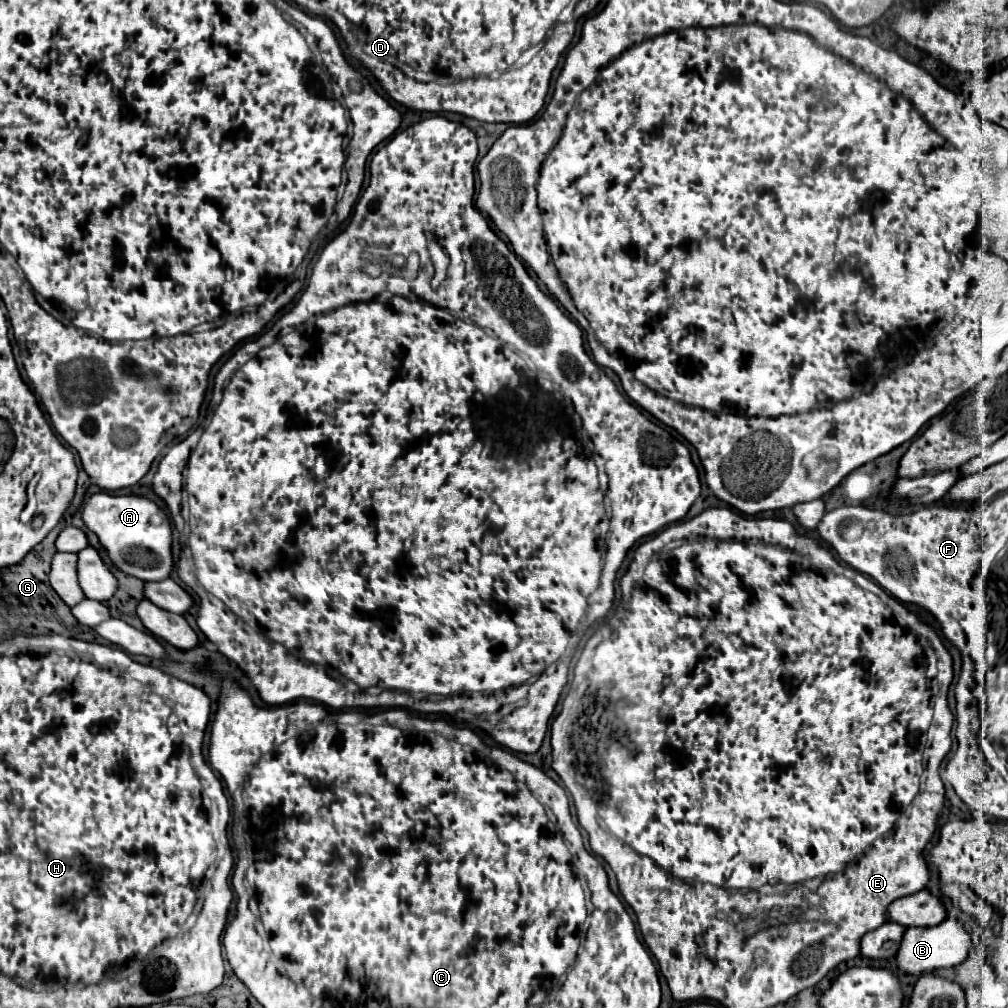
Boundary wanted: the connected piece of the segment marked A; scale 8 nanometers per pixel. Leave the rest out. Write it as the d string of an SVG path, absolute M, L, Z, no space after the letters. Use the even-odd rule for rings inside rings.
M94 493L82 505L82 521L98 535L116 569L142 581L162 581L172 571L172 529L166 513L144 497Z

